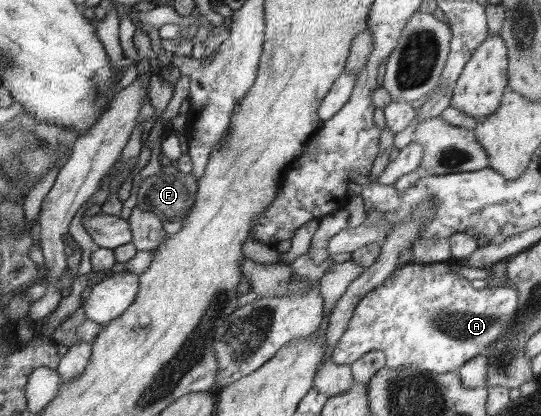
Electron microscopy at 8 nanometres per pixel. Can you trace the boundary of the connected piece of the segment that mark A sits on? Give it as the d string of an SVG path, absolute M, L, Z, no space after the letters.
M452 262L435 264L407 263L389 279L368 292L355 307L347 331L331 353L331 362L350 365L372 350L385 353L386 364L392 369L413 367L417 370L457 373L472 358L487 354L490 346L503 332L515 326L518 294L513 286L475 289L469 280L451 270Z

